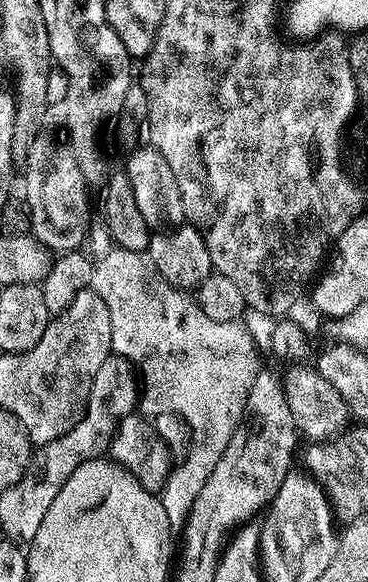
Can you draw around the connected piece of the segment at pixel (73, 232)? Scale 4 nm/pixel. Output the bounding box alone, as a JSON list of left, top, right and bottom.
[25,135,91,251]

